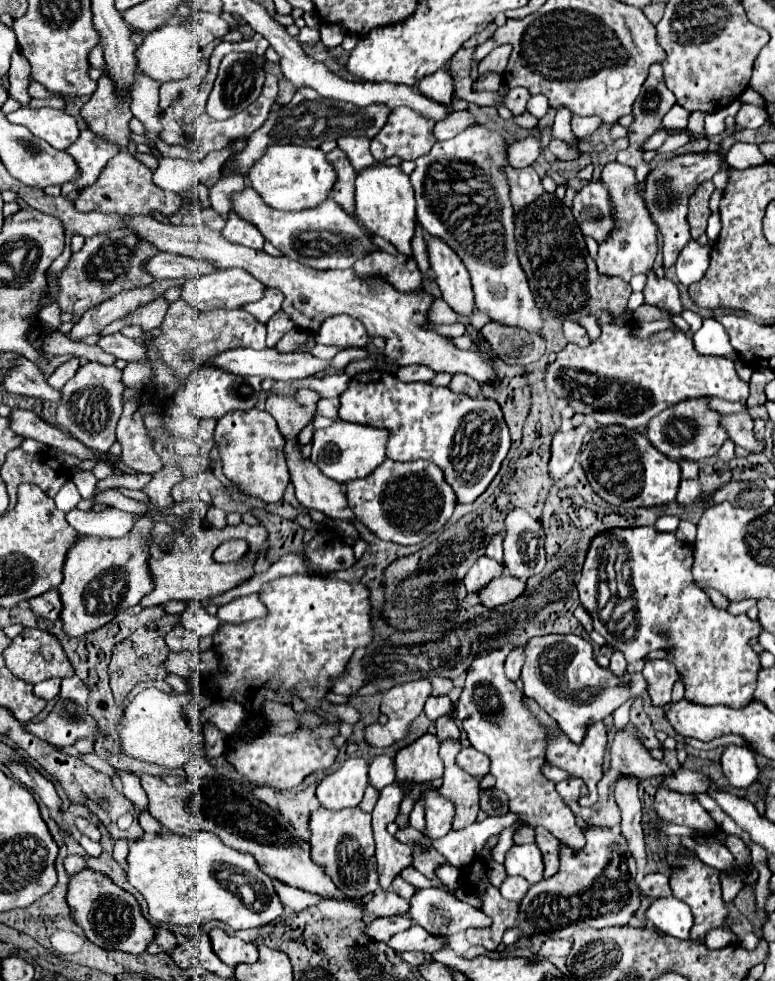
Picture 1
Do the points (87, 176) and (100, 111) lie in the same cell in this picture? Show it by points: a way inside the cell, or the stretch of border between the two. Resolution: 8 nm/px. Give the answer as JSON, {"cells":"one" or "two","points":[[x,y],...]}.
{"cells":"two","points":[[87,129],[97,133],[97,135],[101,139],[117,144],[118,148],[121,151]]}

